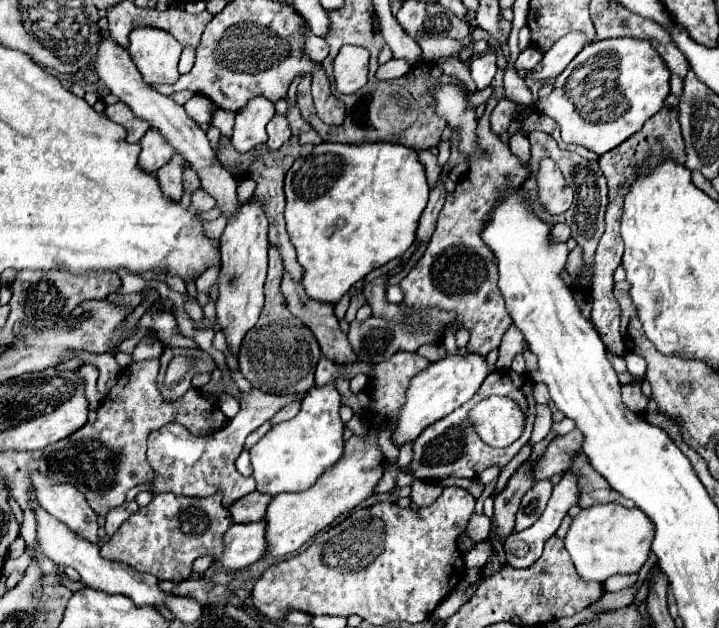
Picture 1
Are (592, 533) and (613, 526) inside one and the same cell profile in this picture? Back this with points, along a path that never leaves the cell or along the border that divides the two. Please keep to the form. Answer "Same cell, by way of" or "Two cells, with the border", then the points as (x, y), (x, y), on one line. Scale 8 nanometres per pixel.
Same cell, by way of (614, 533)

